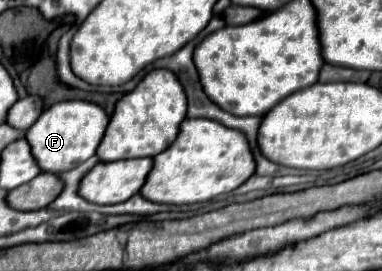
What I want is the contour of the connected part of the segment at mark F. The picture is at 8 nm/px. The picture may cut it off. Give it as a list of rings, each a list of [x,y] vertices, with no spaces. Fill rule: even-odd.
[[[67,100],[49,106],[37,118],[37,122],[25,132],[25,138],[31,146],[31,154],[37,166],[41,168],[41,172],[61,174],[95,154],[107,124],[109,124],[109,116],[101,106],[83,100]]]

